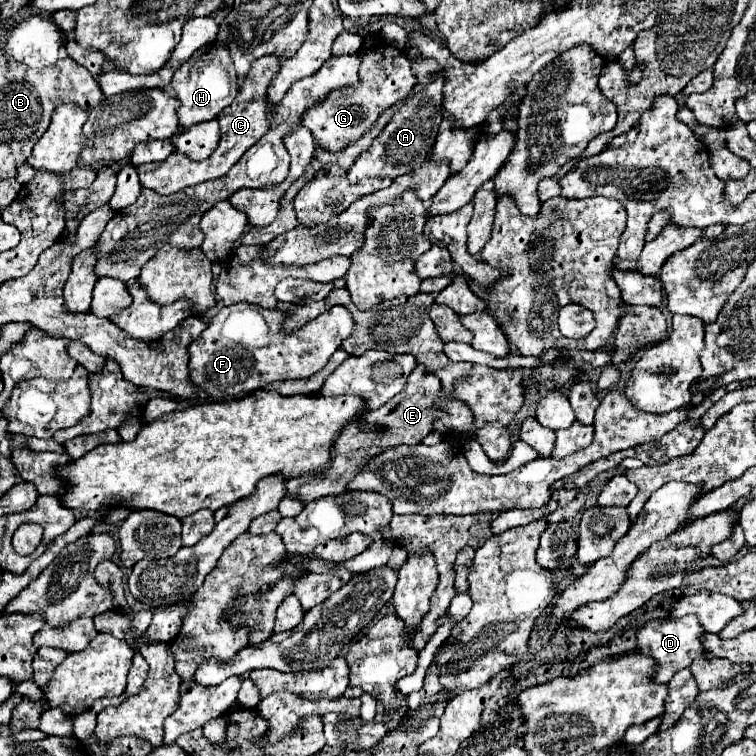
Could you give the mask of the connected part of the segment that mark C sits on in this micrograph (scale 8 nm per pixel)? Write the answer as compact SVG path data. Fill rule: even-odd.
M260 57L252 63L252 69L248 71L248 75L244 77L238 97L232 101L232 105L228 105L220 117L220 143L216 147L216 151L204 159L204 161L192 161L182 153L172 153L168 159L164 161L154 161L154 163L144 163L138 165L136 171L140 175L140 183L142 187L154 189L160 195L170 195L176 193L188 185L198 185L202 181L210 181L210 179L218 179L222 175L226 175L230 171L230 167L262 137L268 133L270 127L270 113L272 113L272 103L266 97L268 85L270 81L278 75L280 69L280 61L282 57Z

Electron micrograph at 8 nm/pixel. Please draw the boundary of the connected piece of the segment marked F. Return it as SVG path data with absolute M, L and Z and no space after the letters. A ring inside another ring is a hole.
M250 303L222 307L202 335L188 347L188 369L194 387L206 391L214 401L228 401L250 395L274 381L312 377L326 367L332 353L354 331L354 321L344 305L334 305L294 333L286 333L284 321L286 313L278 309L270 311Z

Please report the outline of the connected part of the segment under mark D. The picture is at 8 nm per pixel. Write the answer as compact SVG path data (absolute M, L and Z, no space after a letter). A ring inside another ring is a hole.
M682 617L682 619L654 619L648 621L640 631L638 631L638 645L634 651L642 653L642 655L650 655L658 661L658 669L654 673L654 681L656 683L668 683L670 677L674 673L678 673L680 669L686 669L694 659L698 659L704 653L704 645L700 641L700 637L706 631L702 629L702 623L698 621L698 617Z

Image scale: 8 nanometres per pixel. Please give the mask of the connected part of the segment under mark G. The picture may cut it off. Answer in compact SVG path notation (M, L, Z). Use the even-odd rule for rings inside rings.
M386 45L364 55L360 65L360 81L362 83L358 89L332 91L324 103L314 105L302 115L302 125L310 129L314 141L332 153L342 153L350 145L354 145L364 133L374 127L376 119L384 109L392 107L398 101L406 101L408 93L416 85L412 61L402 49L394 45Z

